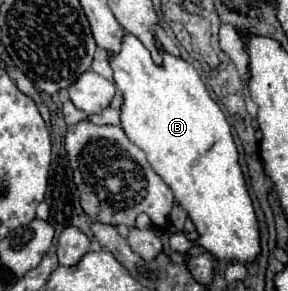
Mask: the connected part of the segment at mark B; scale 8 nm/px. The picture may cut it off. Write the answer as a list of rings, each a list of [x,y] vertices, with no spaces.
[[[130,33],[122,37],[120,53],[108,53],[116,89],[124,97],[124,103],[120,105],[122,129],[134,145],[144,149],[148,163],[154,167],[160,179],[174,191],[178,205],[182,205],[182,209],[196,225],[200,237],[198,241],[194,241],[194,245],[202,245],[220,261],[242,259],[242,263],[250,263],[260,255],[260,231],[252,199],[248,195],[244,175],[238,165],[238,149],[232,139],[230,125],[216,101],[210,97],[196,67],[184,61],[182,57],[170,55],[160,43],[156,43],[156,47],[162,53],[162,65],[156,65],[152,61],[150,51],[140,43],[138,37]]]

